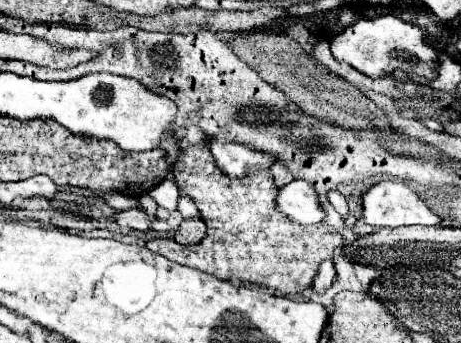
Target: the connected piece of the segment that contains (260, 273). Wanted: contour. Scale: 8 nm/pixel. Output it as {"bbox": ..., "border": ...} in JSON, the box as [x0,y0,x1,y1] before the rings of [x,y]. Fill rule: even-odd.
{"bbox":[146,127,341,293],"border":[[[179,127],[183,153],[175,165],[177,185],[183,193],[195,199],[201,219],[207,225],[207,235],[201,243],[181,245],[175,240],[151,239],[146,247],[175,263],[195,267],[217,279],[263,285],[281,293],[305,293],[325,259],[333,257],[341,235],[323,225],[297,225],[275,213],[277,185],[269,169],[249,171],[245,179],[229,179],[223,175],[209,151],[209,141],[199,127]]]}

